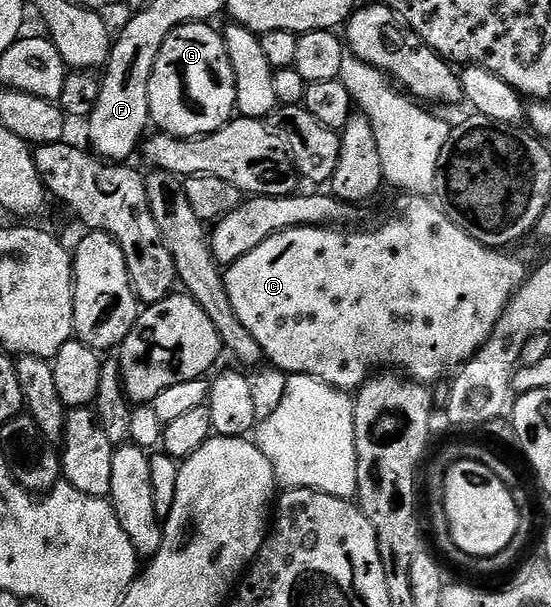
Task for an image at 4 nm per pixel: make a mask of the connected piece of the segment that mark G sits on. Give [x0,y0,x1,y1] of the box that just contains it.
[149,22,236,139]

